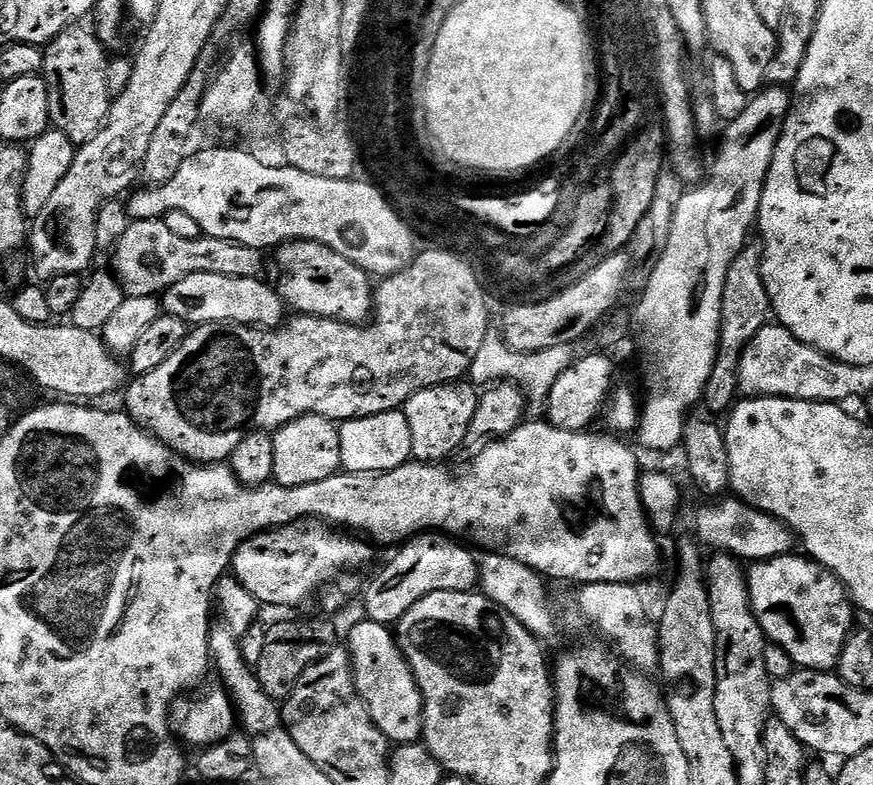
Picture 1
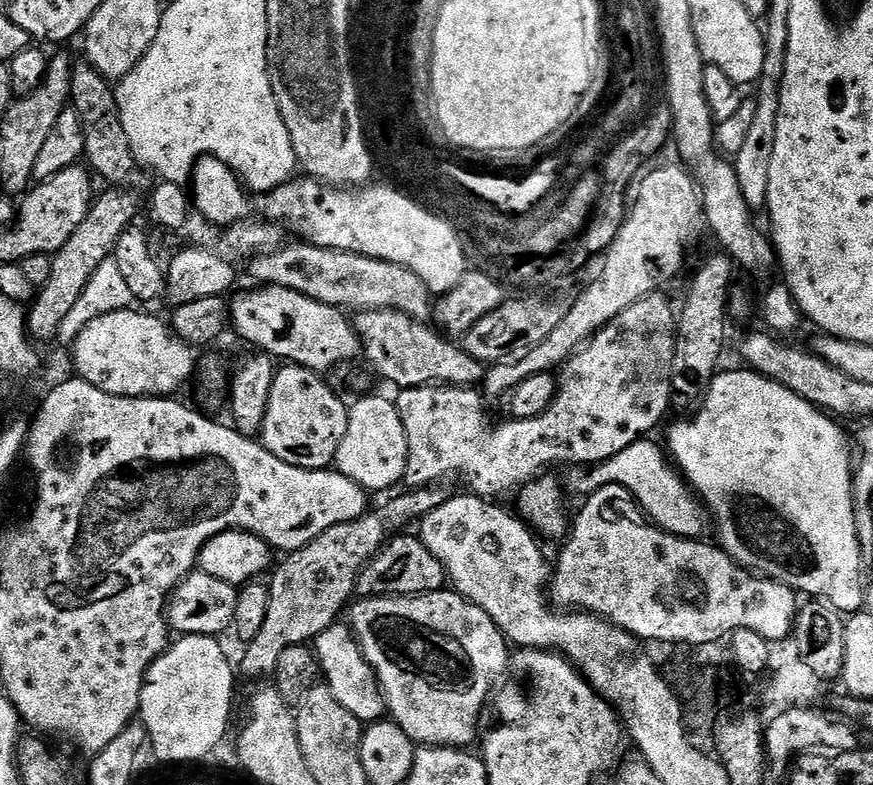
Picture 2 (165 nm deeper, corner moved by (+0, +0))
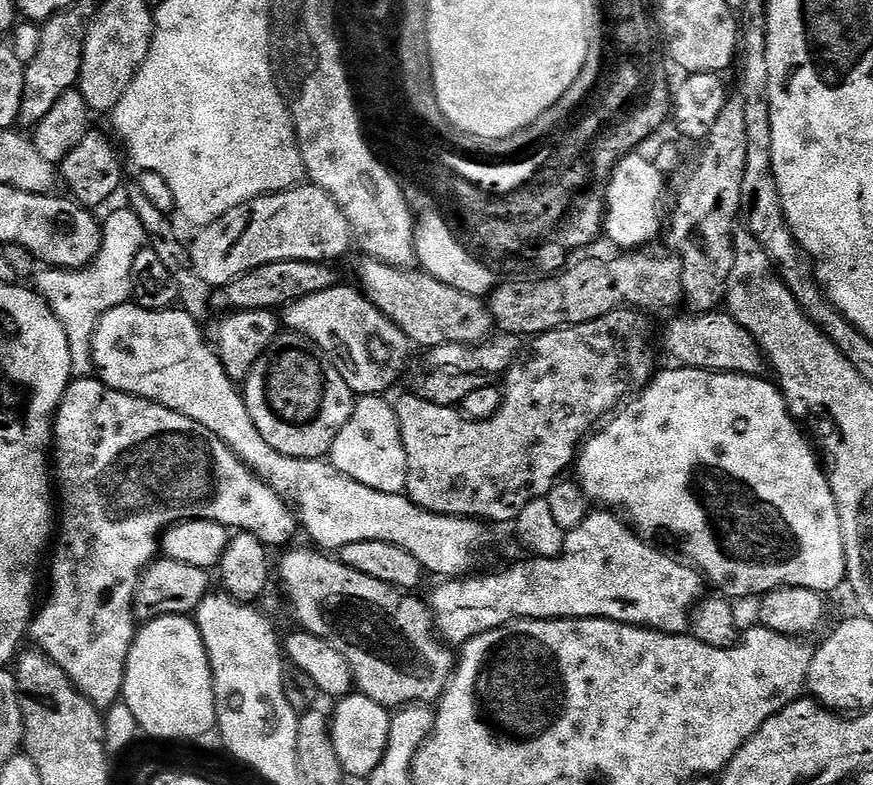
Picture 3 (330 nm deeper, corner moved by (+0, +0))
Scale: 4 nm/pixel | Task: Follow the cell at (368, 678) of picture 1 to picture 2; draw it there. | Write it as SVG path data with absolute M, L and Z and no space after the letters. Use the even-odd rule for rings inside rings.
M337 622L326 629L321 636L314 641L316 661L320 664L323 683L362 722L376 722L385 715L384 692L380 689L380 683L376 680L374 670L370 662L360 652L356 637L352 635L352 629L347 623Z

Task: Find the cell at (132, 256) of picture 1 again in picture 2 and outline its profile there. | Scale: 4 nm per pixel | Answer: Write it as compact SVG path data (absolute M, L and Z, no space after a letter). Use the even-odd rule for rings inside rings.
M303 242L292 243L296 244L290 245L291 243L289 243L287 246L281 247L278 252L267 252L261 256L251 257L252 276L256 279L257 285L294 290L298 294L306 294L306 298L314 298L318 302L329 304L341 310L349 310L348 308L352 308L351 310L382 310L385 308L413 316L415 320L421 322L429 319L430 300L428 304L428 299L430 299L430 293L428 287L408 269L362 254L343 252L333 248L319 248Z

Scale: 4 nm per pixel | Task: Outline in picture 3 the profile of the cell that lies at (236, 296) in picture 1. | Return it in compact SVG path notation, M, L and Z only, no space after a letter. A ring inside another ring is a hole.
M337 286L295 300L283 309L282 324L289 333L303 336L313 349L323 353L357 397L379 396L387 393L387 388L399 378L408 360L410 341L408 335L386 318L382 310L375 308L363 292L352 288Z

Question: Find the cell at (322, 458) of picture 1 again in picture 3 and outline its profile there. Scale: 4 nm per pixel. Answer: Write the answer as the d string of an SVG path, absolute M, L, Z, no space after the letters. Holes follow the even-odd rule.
M281 334L242 382L244 405L258 426L258 434L278 454L299 460L318 460L331 453L332 443L342 426L350 422L357 401L337 368L313 352L303 336Z

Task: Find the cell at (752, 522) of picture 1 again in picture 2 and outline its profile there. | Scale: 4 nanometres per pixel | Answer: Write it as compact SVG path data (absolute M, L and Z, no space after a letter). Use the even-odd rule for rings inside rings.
M645 438L626 446L622 454L591 466L572 466L567 469L568 477L563 477L562 488L569 497L587 498L607 484L617 484L628 491L636 500L641 512L657 528L671 536L681 536L687 540L698 540L707 537L710 532L710 517L699 496L688 486L688 481L674 467L673 461L660 448Z

